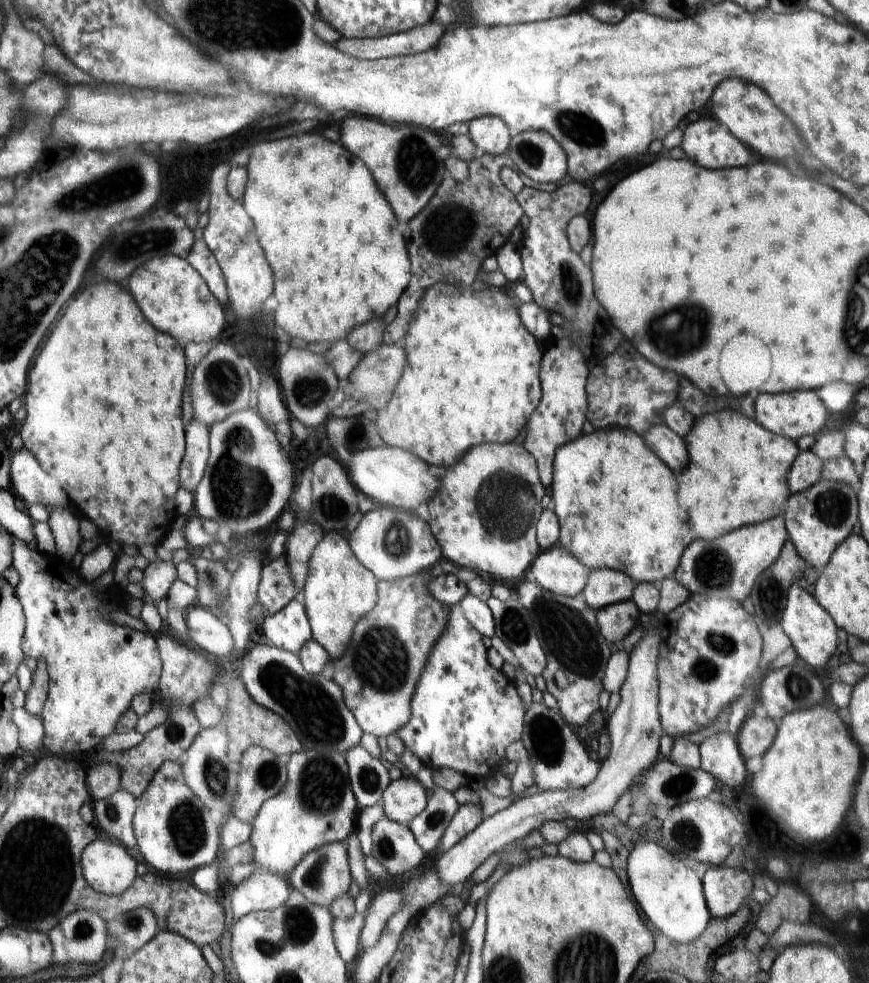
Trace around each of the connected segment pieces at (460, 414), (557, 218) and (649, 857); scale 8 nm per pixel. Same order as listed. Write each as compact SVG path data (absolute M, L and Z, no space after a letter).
M438 283L428 288L415 314L416 328L412 324L405 339L408 363L401 375L400 392L397 386L391 402L377 416L372 415L375 430L386 446L415 453L429 466L448 468L459 463L464 452L476 444L520 440L542 396L539 372L546 349L540 348L540 340L528 332L519 316L520 303L512 292L495 286L474 290Z
M578 181L568 182L551 193L525 186L516 196L523 208L523 214L530 220L518 248L523 268L522 283L530 288L533 301L538 306L550 313L558 312L564 318L566 323L562 328L565 336L569 336L579 348L587 367L592 368L594 356L602 358L598 354L598 344L602 336L610 332L610 324L606 324L608 314L594 296L591 267L572 250L566 232L570 219L574 219L576 215L584 215L588 210L592 202L590 188Z
M658 842L636 843L629 851L627 860L628 889L645 918L676 943L690 943L706 930L711 922L711 911L707 907L703 882L696 872L676 860L669 850L658 846Z

